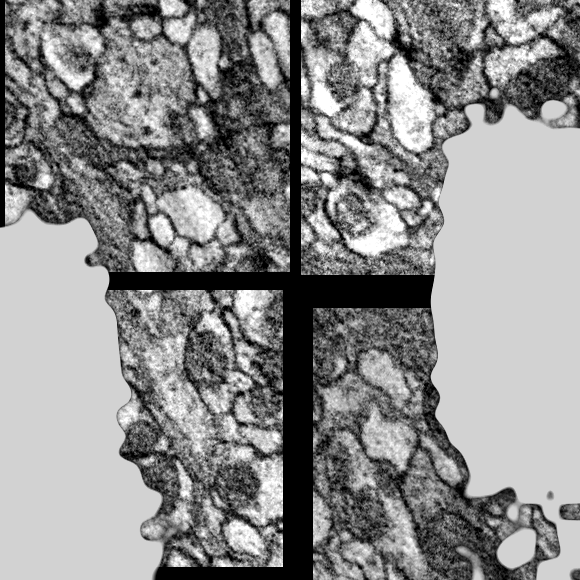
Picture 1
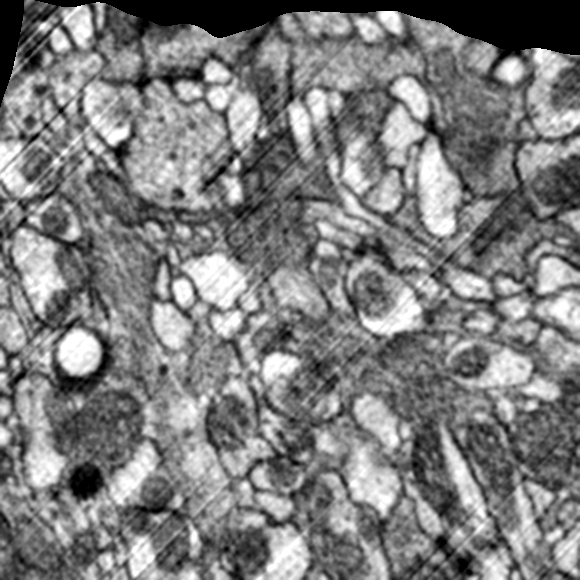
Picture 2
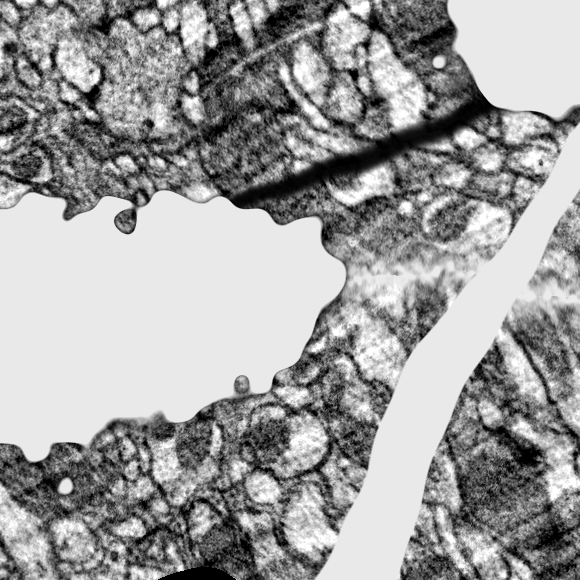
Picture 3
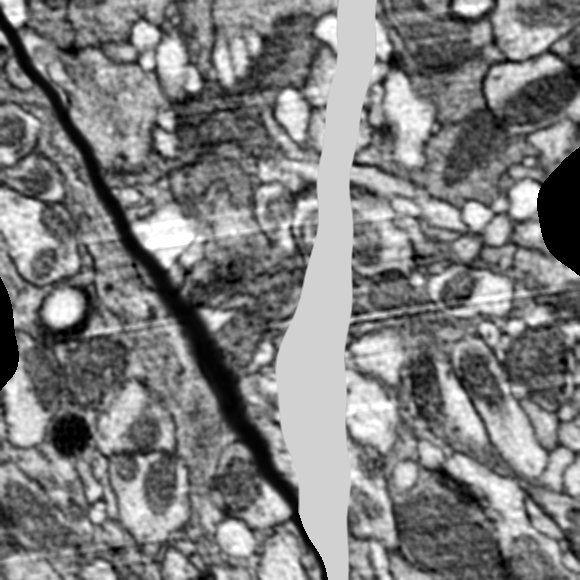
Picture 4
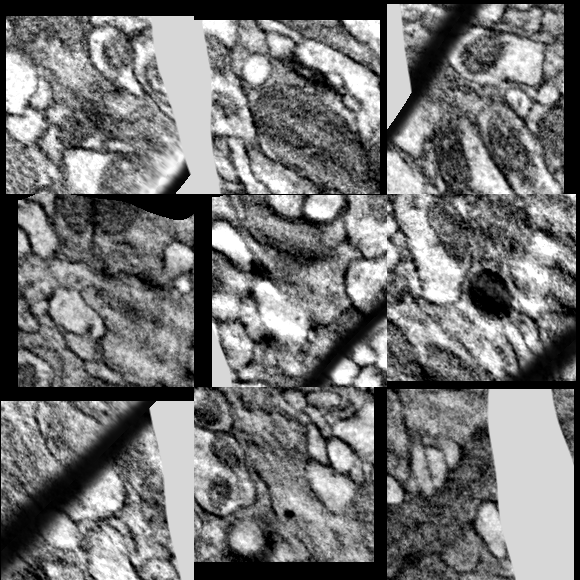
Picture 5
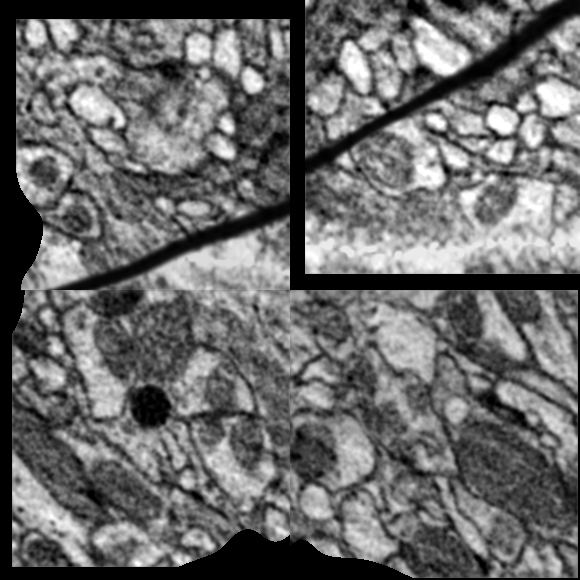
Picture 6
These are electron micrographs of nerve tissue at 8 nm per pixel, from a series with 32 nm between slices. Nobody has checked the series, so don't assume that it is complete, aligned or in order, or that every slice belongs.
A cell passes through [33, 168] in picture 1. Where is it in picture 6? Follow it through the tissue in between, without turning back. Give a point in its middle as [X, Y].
[78, 215]

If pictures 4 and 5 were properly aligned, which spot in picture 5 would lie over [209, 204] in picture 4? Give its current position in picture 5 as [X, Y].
[41, 51]

